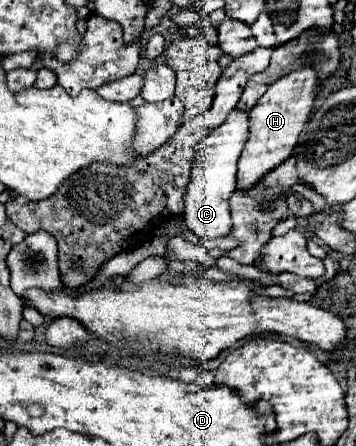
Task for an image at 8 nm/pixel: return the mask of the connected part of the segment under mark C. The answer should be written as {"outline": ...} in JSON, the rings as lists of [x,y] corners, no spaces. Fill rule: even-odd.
{"outline":[[[232,110],[222,126],[218,126],[216,130],[212,130],[212,134],[208,134],[208,138],[204,138],[204,148],[198,150],[188,192],[184,198],[184,222],[198,238],[226,236],[232,228],[228,198],[236,188],[236,162],[240,158],[244,142],[248,140],[248,122],[250,114],[244,114],[242,110]]]}

